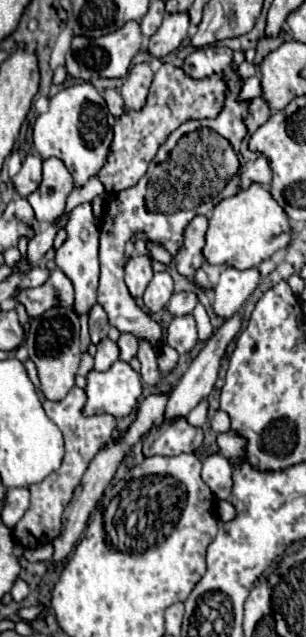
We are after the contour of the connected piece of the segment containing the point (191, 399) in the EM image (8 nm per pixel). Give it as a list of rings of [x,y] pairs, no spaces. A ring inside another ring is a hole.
[[[234,314],[230,320],[226,320],[224,326],[208,338],[206,346],[204,346],[204,348],[200,350],[200,354],[192,360],[192,364],[188,366],[188,370],[184,372],[184,376],[180,378],[180,382],[176,384],[176,388],[172,390],[172,394],[170,394],[170,398],[168,398],[166,412],[164,412],[164,418],[166,418],[166,420],[174,420],[174,418],[186,416],[188,412],[192,412],[192,410],[196,408],[196,404],[198,404],[200,400],[204,400],[204,398],[212,392],[214,382],[216,382],[216,378],[218,378],[218,370],[220,370],[220,358],[224,356],[224,350],[226,350],[228,342],[230,342],[230,340],[236,336],[236,332],[240,330],[240,318],[242,318],[240,314]]]

